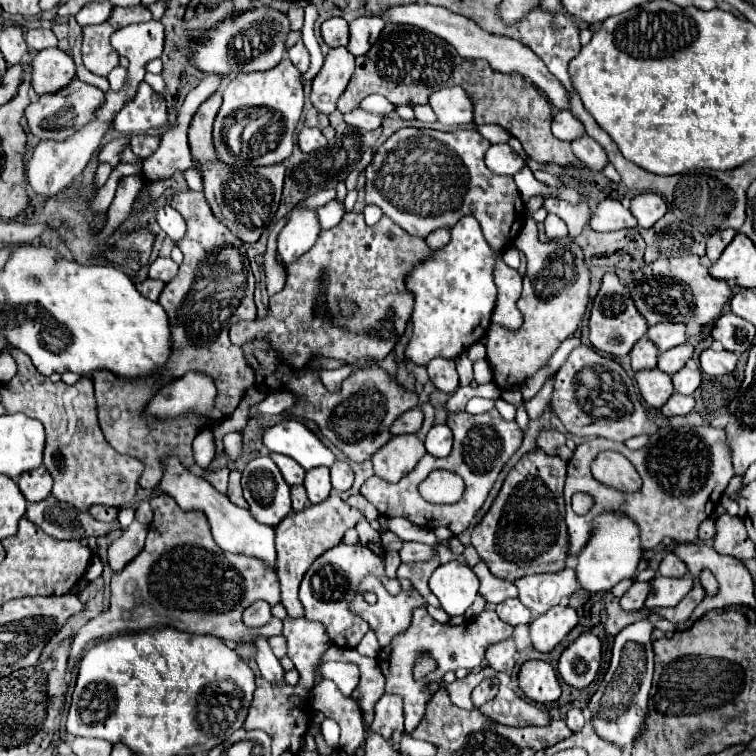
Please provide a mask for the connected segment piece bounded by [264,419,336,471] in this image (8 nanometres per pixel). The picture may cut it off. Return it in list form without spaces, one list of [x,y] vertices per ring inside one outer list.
[[[282,419],[278,425],[266,429],[264,445],[270,451],[292,457],[306,471],[320,465],[330,467],[336,461],[334,453],[296,419]]]

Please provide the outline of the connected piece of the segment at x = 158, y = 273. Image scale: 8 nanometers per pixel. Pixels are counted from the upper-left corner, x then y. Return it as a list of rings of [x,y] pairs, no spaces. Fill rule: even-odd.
[[[158,257],[152,265],[150,265],[150,273],[148,273],[148,277],[152,277],[152,279],[160,279],[160,281],[164,281],[164,283],[168,283],[174,275],[178,273],[178,265],[168,257]]]

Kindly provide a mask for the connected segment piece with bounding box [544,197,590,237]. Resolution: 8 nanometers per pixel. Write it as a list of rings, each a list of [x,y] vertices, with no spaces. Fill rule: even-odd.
[[[548,197],[544,201],[544,209],[548,213],[558,215],[568,225],[570,237],[578,237],[582,233],[582,229],[588,225],[588,219],[590,219],[590,209],[588,209],[586,199],[582,199],[578,205],[570,205],[570,203],[562,201],[562,199]]]

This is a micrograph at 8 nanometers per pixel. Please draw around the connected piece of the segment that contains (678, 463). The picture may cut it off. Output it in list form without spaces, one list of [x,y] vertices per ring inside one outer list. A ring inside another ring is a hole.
[[[712,425],[700,427],[660,427],[662,435],[656,433],[650,437],[648,447],[630,451],[624,443],[590,439],[576,447],[574,457],[568,461],[568,477],[564,487],[566,499],[566,523],[570,531],[570,555],[578,555],[586,541],[590,539],[592,519],[604,511],[622,511],[630,515],[640,527],[640,539],[644,549],[656,547],[664,537],[674,539],[676,543],[686,543],[698,539],[698,525],[710,517],[714,507],[720,501],[722,491],[728,481],[734,477],[734,467],[730,463],[730,447],[726,443],[726,431]],[[600,451],[618,451],[630,461],[646,461],[646,479],[642,489],[636,493],[624,493],[614,487],[608,487],[596,481],[590,473],[590,463]],[[574,493],[586,493],[594,499],[592,509],[586,515],[576,515],[570,507]]]

